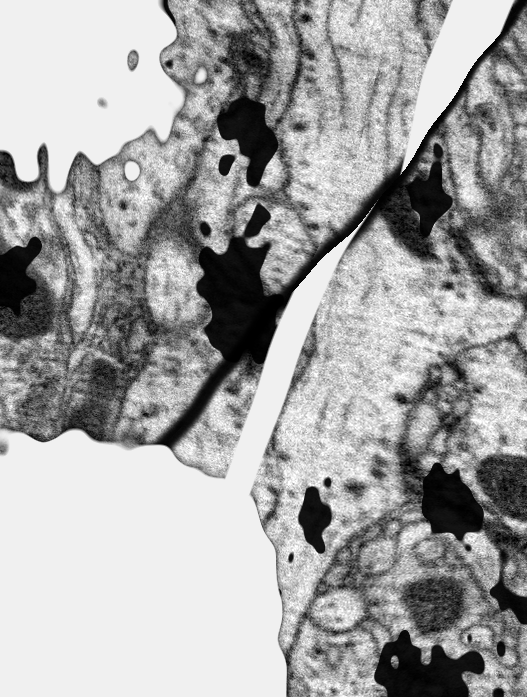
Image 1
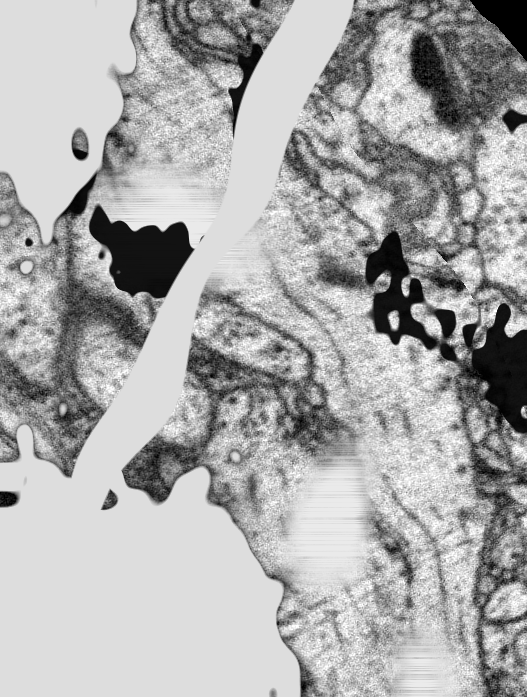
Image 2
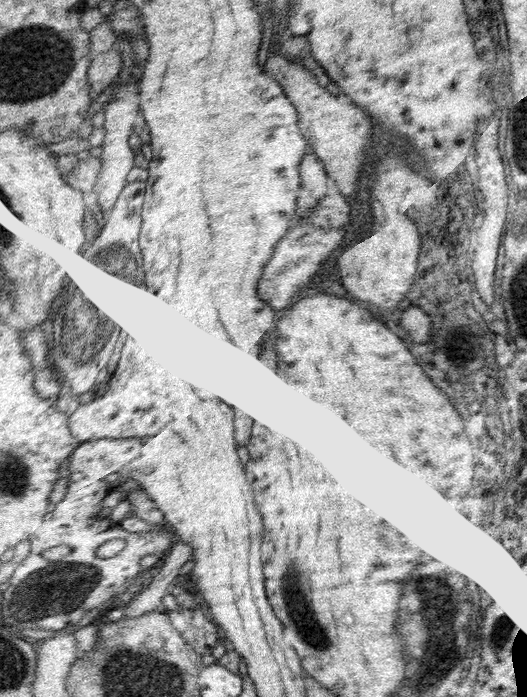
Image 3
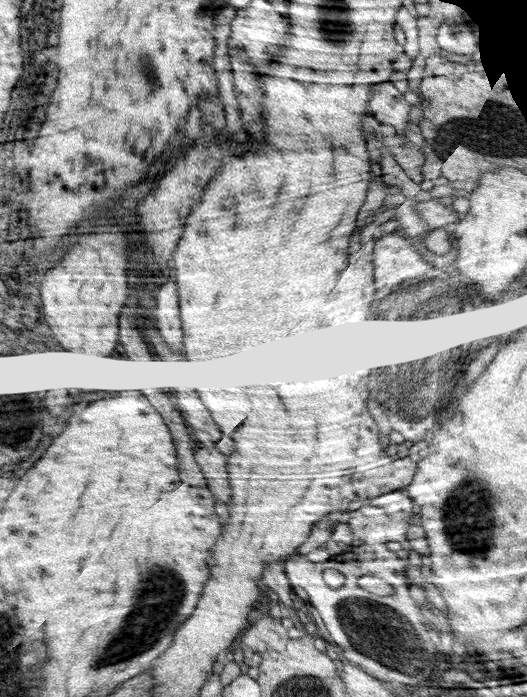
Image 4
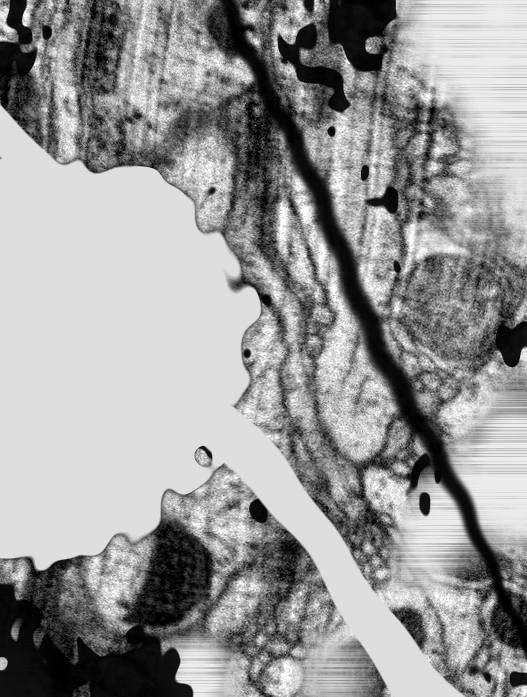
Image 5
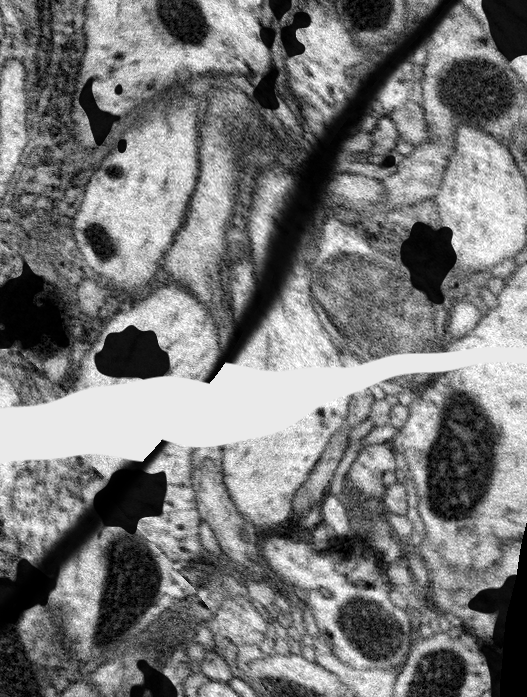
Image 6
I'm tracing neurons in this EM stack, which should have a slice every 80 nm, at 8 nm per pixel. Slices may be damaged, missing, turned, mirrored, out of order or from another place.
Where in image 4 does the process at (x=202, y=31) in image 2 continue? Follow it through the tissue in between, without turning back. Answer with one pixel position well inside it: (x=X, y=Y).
(x=410, y=159)

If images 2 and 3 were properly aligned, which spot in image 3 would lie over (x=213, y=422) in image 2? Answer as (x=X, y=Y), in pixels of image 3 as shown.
(x=355, y=312)

